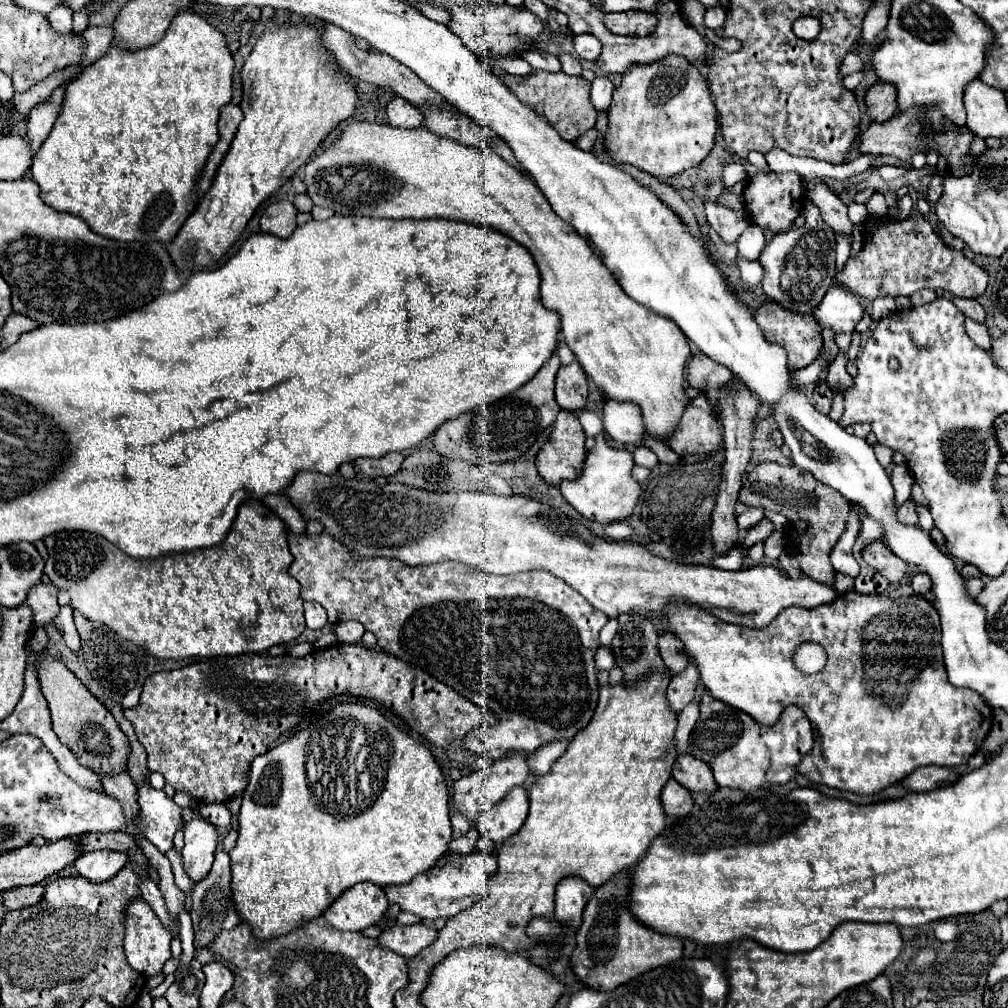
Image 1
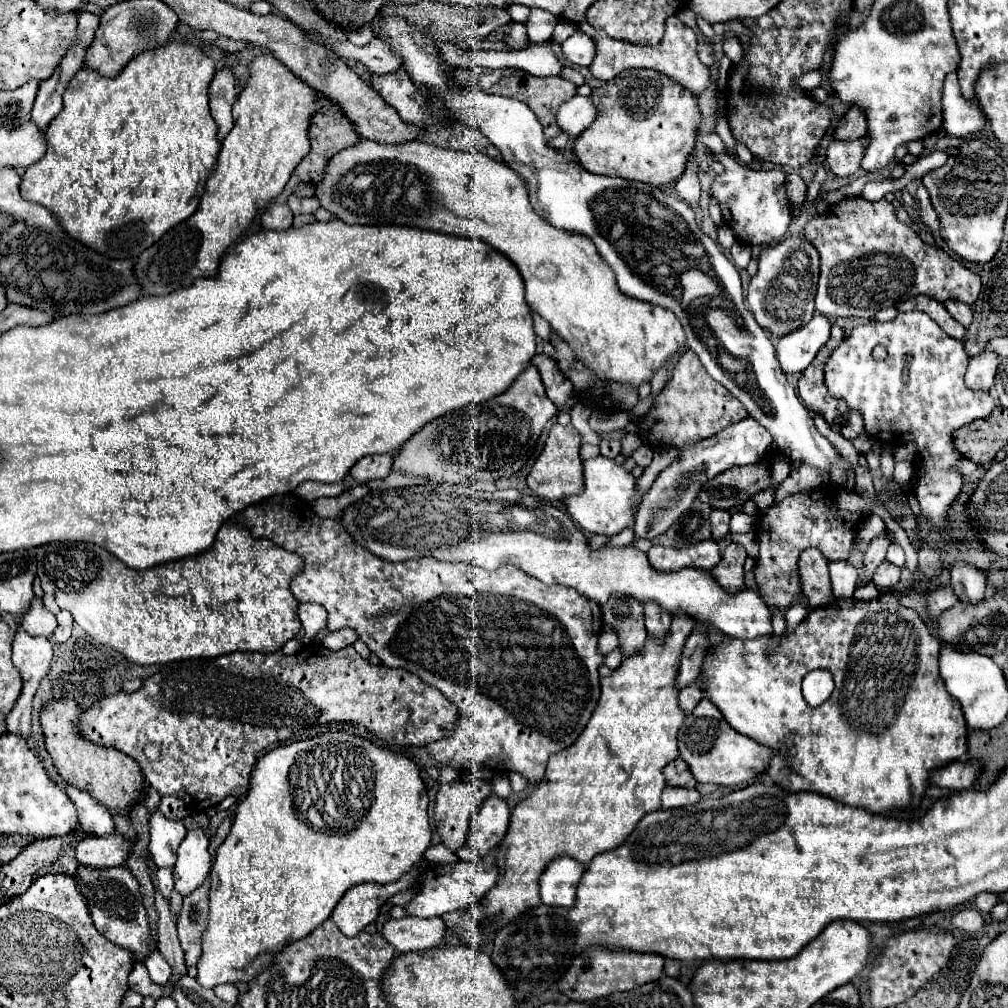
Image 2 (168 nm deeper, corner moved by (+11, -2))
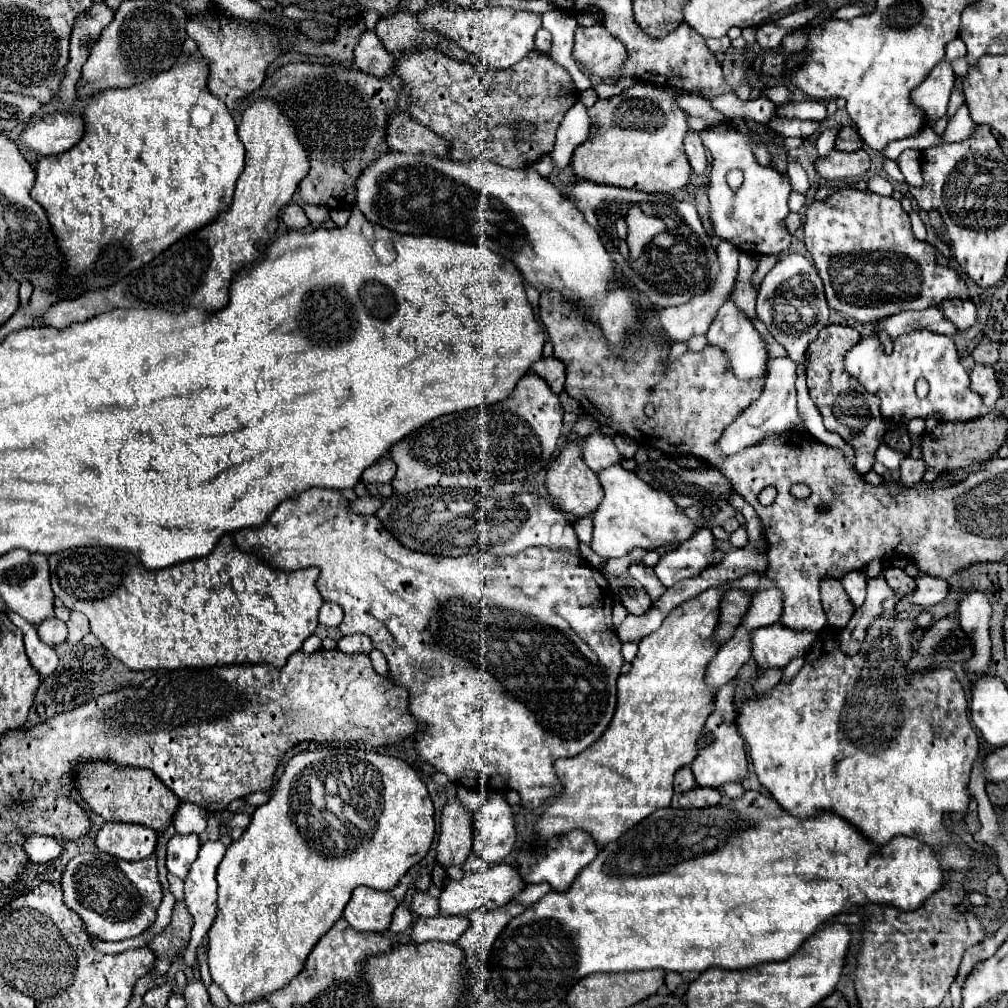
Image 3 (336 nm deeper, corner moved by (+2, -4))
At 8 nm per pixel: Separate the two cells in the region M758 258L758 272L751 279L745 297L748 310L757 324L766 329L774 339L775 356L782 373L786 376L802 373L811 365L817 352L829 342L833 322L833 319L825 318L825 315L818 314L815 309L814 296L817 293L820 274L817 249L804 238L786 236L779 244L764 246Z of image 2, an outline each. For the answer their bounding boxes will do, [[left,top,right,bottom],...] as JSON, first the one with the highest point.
[[745,236,820,339],[774,312,833,376]]

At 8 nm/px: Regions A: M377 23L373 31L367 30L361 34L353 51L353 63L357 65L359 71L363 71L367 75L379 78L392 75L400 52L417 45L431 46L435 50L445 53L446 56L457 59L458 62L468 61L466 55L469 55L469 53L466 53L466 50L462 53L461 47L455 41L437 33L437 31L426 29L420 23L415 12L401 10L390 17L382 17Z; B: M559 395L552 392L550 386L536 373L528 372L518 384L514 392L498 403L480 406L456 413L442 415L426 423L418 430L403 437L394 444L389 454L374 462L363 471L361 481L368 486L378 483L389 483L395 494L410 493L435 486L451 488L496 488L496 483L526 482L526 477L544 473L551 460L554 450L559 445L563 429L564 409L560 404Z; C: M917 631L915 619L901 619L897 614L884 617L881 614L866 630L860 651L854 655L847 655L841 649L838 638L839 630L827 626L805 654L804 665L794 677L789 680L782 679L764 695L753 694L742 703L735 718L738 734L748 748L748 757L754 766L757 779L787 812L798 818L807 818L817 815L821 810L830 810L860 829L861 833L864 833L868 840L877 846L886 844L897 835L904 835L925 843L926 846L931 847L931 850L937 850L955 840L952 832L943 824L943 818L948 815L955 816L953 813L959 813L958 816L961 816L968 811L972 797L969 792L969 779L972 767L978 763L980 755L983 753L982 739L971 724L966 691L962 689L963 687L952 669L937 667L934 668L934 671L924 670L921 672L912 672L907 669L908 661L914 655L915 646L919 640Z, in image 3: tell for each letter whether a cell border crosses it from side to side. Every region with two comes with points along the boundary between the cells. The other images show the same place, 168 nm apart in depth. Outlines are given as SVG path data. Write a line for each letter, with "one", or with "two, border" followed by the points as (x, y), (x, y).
A: two, border (373, 30), (383, 46), (397, 55)
B: two, border (389, 454), (396, 466), (390, 483)
C: one

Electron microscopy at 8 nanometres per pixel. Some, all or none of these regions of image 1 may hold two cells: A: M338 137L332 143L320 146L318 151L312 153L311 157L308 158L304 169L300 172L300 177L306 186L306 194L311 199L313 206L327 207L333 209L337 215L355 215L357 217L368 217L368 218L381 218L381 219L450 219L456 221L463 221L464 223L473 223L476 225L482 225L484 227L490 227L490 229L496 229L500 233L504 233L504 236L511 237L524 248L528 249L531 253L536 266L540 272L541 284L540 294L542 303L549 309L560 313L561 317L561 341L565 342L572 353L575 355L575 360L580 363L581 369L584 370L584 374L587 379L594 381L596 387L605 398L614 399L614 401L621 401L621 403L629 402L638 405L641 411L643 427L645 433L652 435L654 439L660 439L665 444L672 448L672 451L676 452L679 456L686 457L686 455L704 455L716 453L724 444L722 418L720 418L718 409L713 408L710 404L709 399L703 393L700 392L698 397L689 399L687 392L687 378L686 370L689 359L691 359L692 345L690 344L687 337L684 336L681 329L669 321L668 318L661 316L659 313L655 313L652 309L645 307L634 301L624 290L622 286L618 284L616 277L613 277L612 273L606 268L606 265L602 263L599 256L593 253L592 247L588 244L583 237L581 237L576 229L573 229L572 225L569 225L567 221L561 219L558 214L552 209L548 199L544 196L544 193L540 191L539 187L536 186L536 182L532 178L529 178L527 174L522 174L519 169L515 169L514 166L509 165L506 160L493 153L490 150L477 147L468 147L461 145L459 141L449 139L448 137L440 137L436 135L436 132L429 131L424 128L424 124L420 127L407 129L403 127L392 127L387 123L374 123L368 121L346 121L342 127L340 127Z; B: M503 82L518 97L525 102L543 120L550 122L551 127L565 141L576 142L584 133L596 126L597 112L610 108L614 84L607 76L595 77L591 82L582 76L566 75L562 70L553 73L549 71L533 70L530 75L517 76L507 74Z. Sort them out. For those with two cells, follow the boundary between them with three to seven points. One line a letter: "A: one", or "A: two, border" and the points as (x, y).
A: two, border (690, 399), (679, 422), (667, 444)
B: two, border (591, 82), (589, 100), (597, 111)

